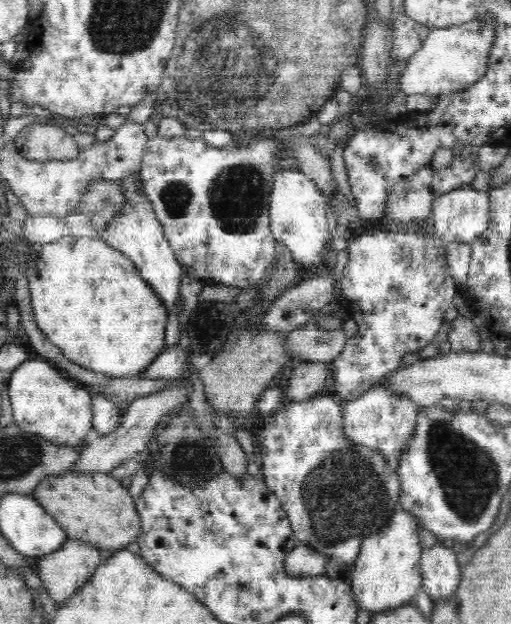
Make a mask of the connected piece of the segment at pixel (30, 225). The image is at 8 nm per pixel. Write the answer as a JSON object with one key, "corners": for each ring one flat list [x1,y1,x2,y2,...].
{"corners":[[29,216,21,224,22,238,30,243,54,243,71,234,65,219,58,216]]}

